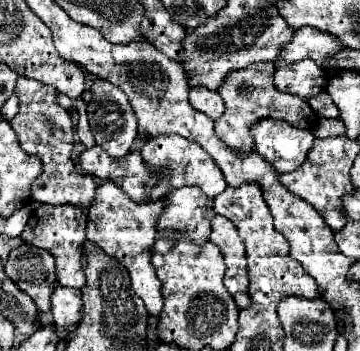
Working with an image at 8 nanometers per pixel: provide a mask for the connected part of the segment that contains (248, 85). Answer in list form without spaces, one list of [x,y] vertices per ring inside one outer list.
[[[250,63],[244,69],[230,71],[222,85],[216,89],[226,103],[226,111],[220,119],[214,121],[216,135],[240,155],[248,155],[254,151],[254,139],[250,135],[250,127],[262,119],[284,119],[298,129],[312,129],[318,123],[318,115],[310,111],[310,105],[288,93],[274,91],[274,63]]]

